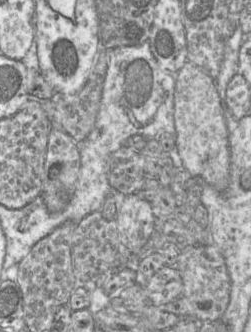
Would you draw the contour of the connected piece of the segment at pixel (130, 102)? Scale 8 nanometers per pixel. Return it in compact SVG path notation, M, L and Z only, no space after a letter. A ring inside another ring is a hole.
M149 42L136 46L118 46L108 50L107 72L103 84L100 107L95 125L88 136L79 144L80 168L65 211L79 211L90 214L100 211L105 198L114 193L107 178L107 163L109 155L125 145L132 135L142 135L147 139L157 139L161 135L174 135L174 93L176 75L162 70L153 56Z

